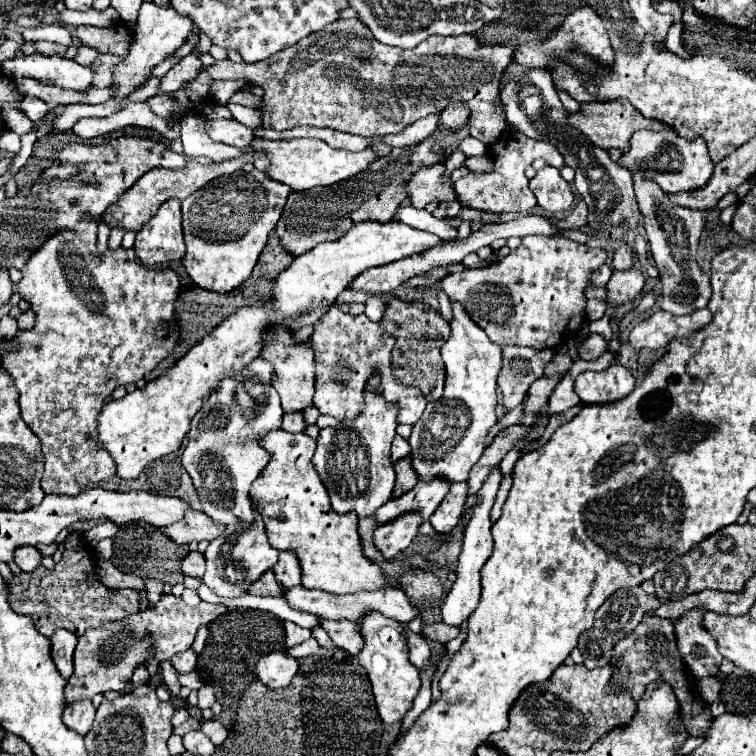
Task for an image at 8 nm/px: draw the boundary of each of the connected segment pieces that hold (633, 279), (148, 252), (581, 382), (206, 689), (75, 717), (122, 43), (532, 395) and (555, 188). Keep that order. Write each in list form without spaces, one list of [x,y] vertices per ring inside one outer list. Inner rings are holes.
[[[632,266],[630,270],[614,270],[610,282],[606,284],[608,300],[616,302],[616,304],[634,300],[642,290],[644,280],[646,280],[646,276],[636,266]]]
[[[178,198],[166,200],[156,216],[142,226],[136,234],[134,250],[146,266],[160,266],[184,256],[182,210]]]
[[[612,364],[602,372],[586,372],[576,378],[576,394],[584,404],[604,404],[628,396],[636,380],[626,366]]]
[[[205,684],[198,690],[198,706],[201,710],[210,708],[216,700],[214,687],[210,684]]]
[[[76,700],[66,706],[64,724],[68,724],[68,728],[80,734],[86,734],[92,728],[94,714],[96,714],[96,706],[92,704],[92,700]]]
[[[116,24],[110,28],[96,28],[96,26],[80,26],[78,28],[78,38],[82,44],[92,46],[100,52],[110,52],[118,56],[128,54],[128,46],[132,42],[132,34],[126,26]]]
[[[542,376],[540,380],[536,380],[530,390],[528,390],[528,402],[526,402],[526,416],[522,418],[522,424],[534,424],[536,414],[540,410],[540,406],[550,398],[554,386],[560,382],[560,376],[556,378],[546,378]]]
[[[544,166],[530,180],[530,190],[538,198],[538,204],[548,212],[566,212],[574,204],[574,194],[570,184],[560,176],[558,168]]]

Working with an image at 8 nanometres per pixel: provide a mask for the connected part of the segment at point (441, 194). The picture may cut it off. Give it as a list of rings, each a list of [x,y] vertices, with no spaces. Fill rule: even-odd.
[[[440,162],[440,164],[434,164],[432,168],[426,168],[424,172],[420,172],[420,176],[412,178],[412,184],[408,184],[408,196],[412,198],[412,206],[424,208],[430,202],[456,200],[452,180],[442,182],[444,172],[446,172],[446,166]]]

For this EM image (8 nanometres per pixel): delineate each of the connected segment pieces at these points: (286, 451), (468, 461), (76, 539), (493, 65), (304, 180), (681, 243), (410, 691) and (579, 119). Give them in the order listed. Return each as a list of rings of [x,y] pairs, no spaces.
[[[276,430],[276,432],[270,432],[268,436],[260,436],[260,444],[264,444],[264,448],[268,448],[268,452],[272,452],[272,460],[264,468],[262,478],[258,478],[252,484],[250,498],[256,500],[256,506],[260,508],[260,512],[264,512],[264,520],[268,520],[268,540],[272,540],[274,548],[296,552],[300,566],[302,566],[302,586],[308,590],[324,590],[334,596],[390,588],[390,582],[384,576],[384,570],[376,562],[372,562],[370,558],[364,556],[362,540],[358,534],[358,516],[354,512],[336,514],[332,510],[328,492],[326,492],[318,472],[312,466],[316,440],[302,432],[290,434],[284,430]]]
[[[450,300],[450,304],[450,338],[442,346],[442,360],[446,366],[444,394],[440,400],[426,406],[408,438],[412,446],[412,466],[420,480],[430,480],[432,476],[444,476],[450,482],[466,480],[470,468],[484,454],[484,440],[490,428],[498,422],[494,410],[498,402],[496,376],[500,372],[502,348],[486,336],[460,302]]]
[[[70,532],[64,546],[64,556],[52,570],[40,564],[34,572],[22,572],[8,582],[12,610],[32,618],[34,628],[48,638],[58,628],[82,636],[88,628],[102,628],[106,622],[118,622],[130,614],[138,614],[142,598],[138,590],[110,590],[98,580],[96,550],[86,542],[84,532]]]
[[[336,20],[326,28],[312,32],[294,46],[288,46],[266,60],[254,64],[234,64],[230,60],[220,60],[212,66],[202,68],[210,78],[246,78],[266,90],[262,106],[262,118],[278,132],[294,126],[318,126],[334,128],[358,136],[384,136],[398,134],[408,124],[416,122],[434,112],[442,112],[448,100],[464,100],[470,106],[472,136],[484,144],[498,142],[500,134],[508,126],[506,112],[500,102],[500,74],[512,60],[512,46],[509,44],[482,44],[474,33],[460,36],[430,36],[414,50],[384,48],[372,32],[358,20]]]
[[[256,138],[250,144],[250,148],[264,150],[270,160],[270,168],[266,174],[282,184],[288,184],[292,190],[310,190],[314,186],[330,186],[348,180],[368,170],[370,164],[378,160],[378,154],[372,148],[360,152],[348,152],[348,150],[332,148],[324,140],[316,140],[316,138],[294,138],[294,140],[276,140],[276,142]]]
[[[634,174],[634,190],[638,208],[644,214],[646,238],[660,272],[660,308],[670,314],[692,314],[700,308],[706,308],[712,294],[710,278],[698,266],[696,254],[708,211],[688,210],[670,204],[666,194],[656,184],[652,184],[652,180],[644,180],[640,174]]]
[[[372,610],[372,612],[366,612],[358,620],[358,626],[360,626],[364,646],[356,658],[366,668],[366,674],[370,678],[372,692],[376,694],[378,714],[386,724],[400,722],[404,718],[404,714],[408,712],[408,708],[412,708],[414,698],[420,690],[420,672],[410,662],[408,642],[404,636],[404,624],[390,620],[390,618],[382,616],[380,612]]]
[[[610,100],[610,102],[586,102],[586,104],[580,104],[580,110],[578,112],[568,112],[568,118],[566,122],[574,128],[578,128],[584,136],[588,136],[588,140],[594,144],[594,146],[600,146],[604,150],[608,148],[618,148],[620,152],[626,152],[628,150],[628,140],[632,136],[634,130],[640,130],[640,128],[648,128],[648,130],[662,130],[662,128],[668,128],[666,124],[660,124],[658,120],[650,120],[650,118],[644,118],[640,116],[640,112],[636,108],[632,108],[632,104],[628,104],[628,100]]]

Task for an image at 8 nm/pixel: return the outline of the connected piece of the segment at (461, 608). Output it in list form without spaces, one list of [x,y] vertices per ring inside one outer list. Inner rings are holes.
[[[498,466],[490,472],[488,480],[484,482],[484,486],[480,488],[478,496],[478,504],[474,506],[474,514],[472,514],[472,520],[470,524],[466,526],[464,530],[464,540],[462,540],[462,552],[460,552],[460,558],[458,558],[458,578],[456,582],[452,584],[450,592],[446,594],[444,602],[442,602],[442,618],[446,624],[454,624],[454,626],[460,626],[478,606],[478,600],[480,600],[480,568],[484,566],[484,562],[488,560],[490,552],[492,552],[492,534],[490,534],[490,508],[494,504],[494,498],[496,498],[496,490],[498,490],[498,484],[502,480],[502,474],[498,472]]]

